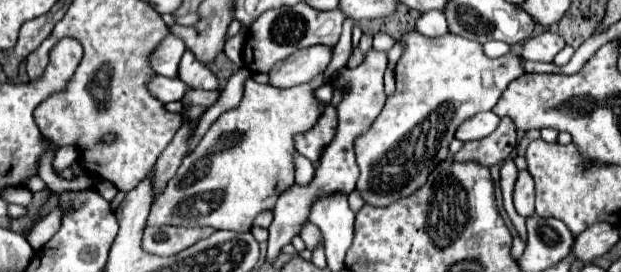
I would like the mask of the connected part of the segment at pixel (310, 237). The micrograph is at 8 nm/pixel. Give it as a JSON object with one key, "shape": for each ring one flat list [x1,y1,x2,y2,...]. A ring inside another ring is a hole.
{"shape":[[309,221,303,225,300,237,304,241,306,248,309,251,317,249,319,244,323,245,324,243,320,229]]}

